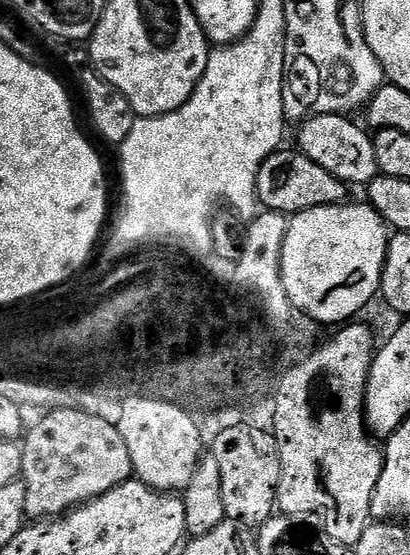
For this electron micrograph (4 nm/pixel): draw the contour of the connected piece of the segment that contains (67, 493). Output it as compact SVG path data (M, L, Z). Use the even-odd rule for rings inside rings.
M58 410L57 412L41 415L41 417L41 420L33 428L31 425L27 429L26 435L22 440L24 450L22 454L22 483L28 491L28 514L33 521L39 522L49 518L59 518L65 512L70 512L73 508L80 507L81 504L89 504L92 500L97 500L99 496L106 494L110 490L114 490L120 484L133 479L134 473L132 471L132 463L130 462L130 450L126 450L126 442L122 438L117 425L106 422L106 418L97 418L95 414L82 414L82 410Z

